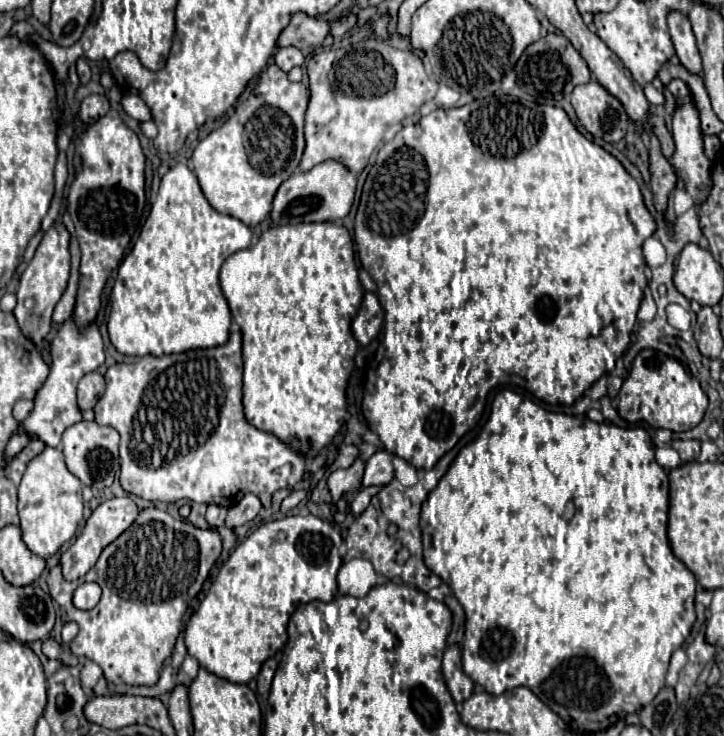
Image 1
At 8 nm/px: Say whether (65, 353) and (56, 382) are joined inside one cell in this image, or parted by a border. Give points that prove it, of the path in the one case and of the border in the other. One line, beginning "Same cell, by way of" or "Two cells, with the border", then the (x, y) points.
Same cell, by way of (59, 368)

